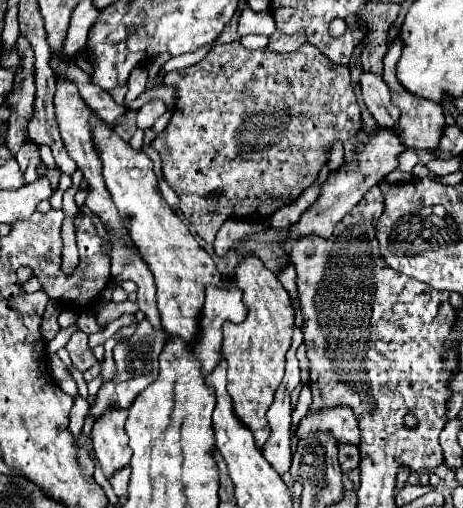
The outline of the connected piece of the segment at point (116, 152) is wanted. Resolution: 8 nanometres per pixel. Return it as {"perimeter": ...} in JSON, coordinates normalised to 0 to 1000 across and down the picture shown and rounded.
{"perimeter":[[[199,226],[194,246],[203,289],[225,325],[225,356],[242,384],[242,396],[259,419],[259,431],[276,447],[307,510],[333,537],[333,553],[341,565],[337,593],[350,640],[363,659],[415,671],[415,663],[423,663],[428,656],[428,628],[441,600],[441,565],[475,561],[479,537],[467,530],[458,506],[415,467],[402,439],[350,392],[350,380],[337,364],[337,344],[328,337],[328,313],[311,297],[289,297],[242,254],[216,242],[207,226]]]}

